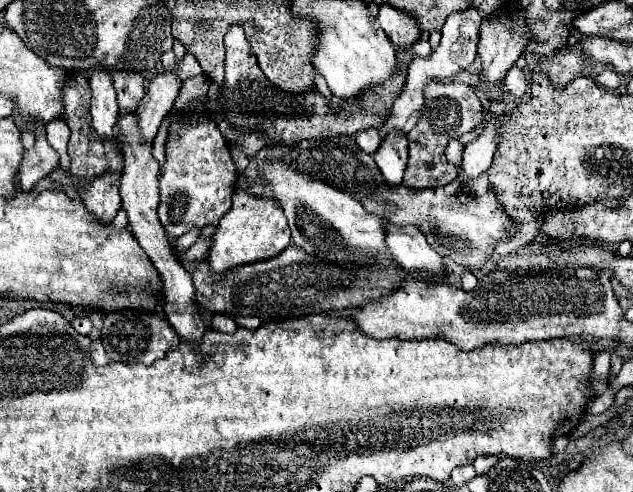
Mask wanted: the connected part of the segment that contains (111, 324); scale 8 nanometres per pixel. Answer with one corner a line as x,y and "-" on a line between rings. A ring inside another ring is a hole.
115,310
105,314
103,326
103,346
113,362
125,364
145,364
151,366
155,360
161,360
169,350
175,350
181,344
181,338
165,316
149,310

